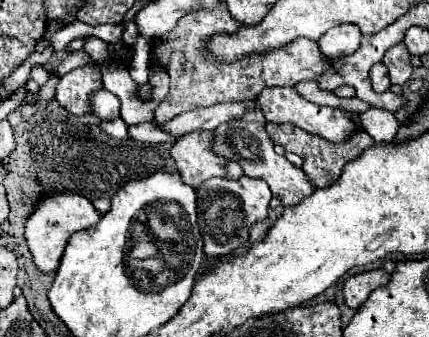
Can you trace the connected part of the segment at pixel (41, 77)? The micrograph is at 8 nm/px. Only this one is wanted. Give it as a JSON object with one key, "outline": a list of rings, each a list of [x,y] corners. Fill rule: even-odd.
{"outline":[[[36,64],[36,66],[32,66],[32,70],[30,70],[30,78],[32,78],[38,86],[44,86],[44,84],[48,82],[48,70],[46,70],[42,64]]]}

